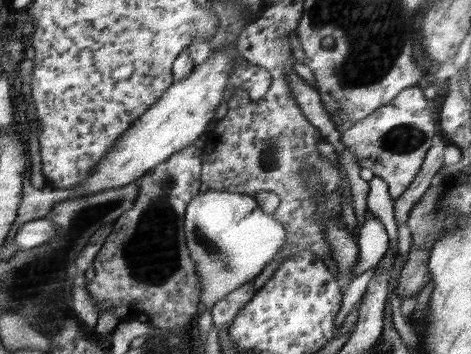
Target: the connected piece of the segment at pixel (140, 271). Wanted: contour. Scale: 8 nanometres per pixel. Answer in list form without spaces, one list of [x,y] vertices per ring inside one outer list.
[[[196,144],[187,145],[134,181],[139,185],[139,196],[135,204],[114,221],[113,235],[94,258],[94,278],[86,281],[86,288],[100,310],[99,316],[112,312],[121,323],[139,321],[166,330],[182,327],[194,319],[200,301],[201,279],[185,239],[184,223],[187,205],[200,193],[200,165],[204,160],[200,153]]]

